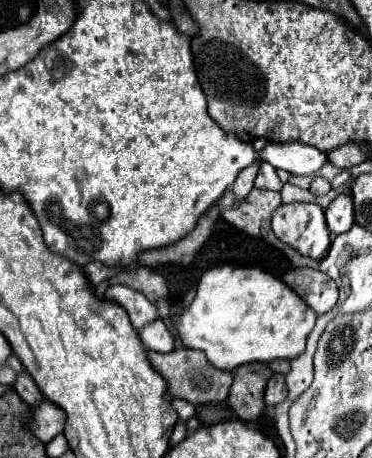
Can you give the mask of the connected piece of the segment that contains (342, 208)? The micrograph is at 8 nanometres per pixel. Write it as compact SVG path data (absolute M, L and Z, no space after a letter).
M340 193L326 209L326 221L334 235L348 231L354 225L354 205L352 197Z

